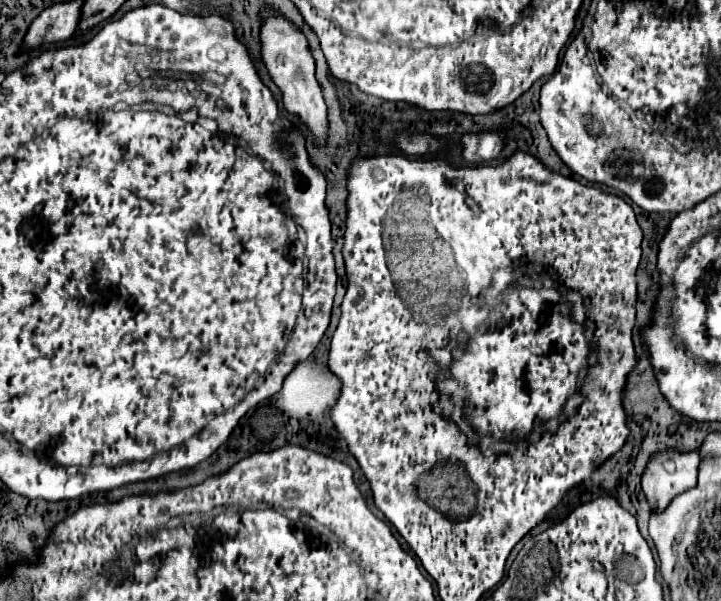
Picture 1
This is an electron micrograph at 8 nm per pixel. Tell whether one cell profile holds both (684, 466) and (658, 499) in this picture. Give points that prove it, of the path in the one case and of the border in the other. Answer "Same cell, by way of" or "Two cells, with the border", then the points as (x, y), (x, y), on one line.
Same cell, by way of (673, 477), (663, 484)

